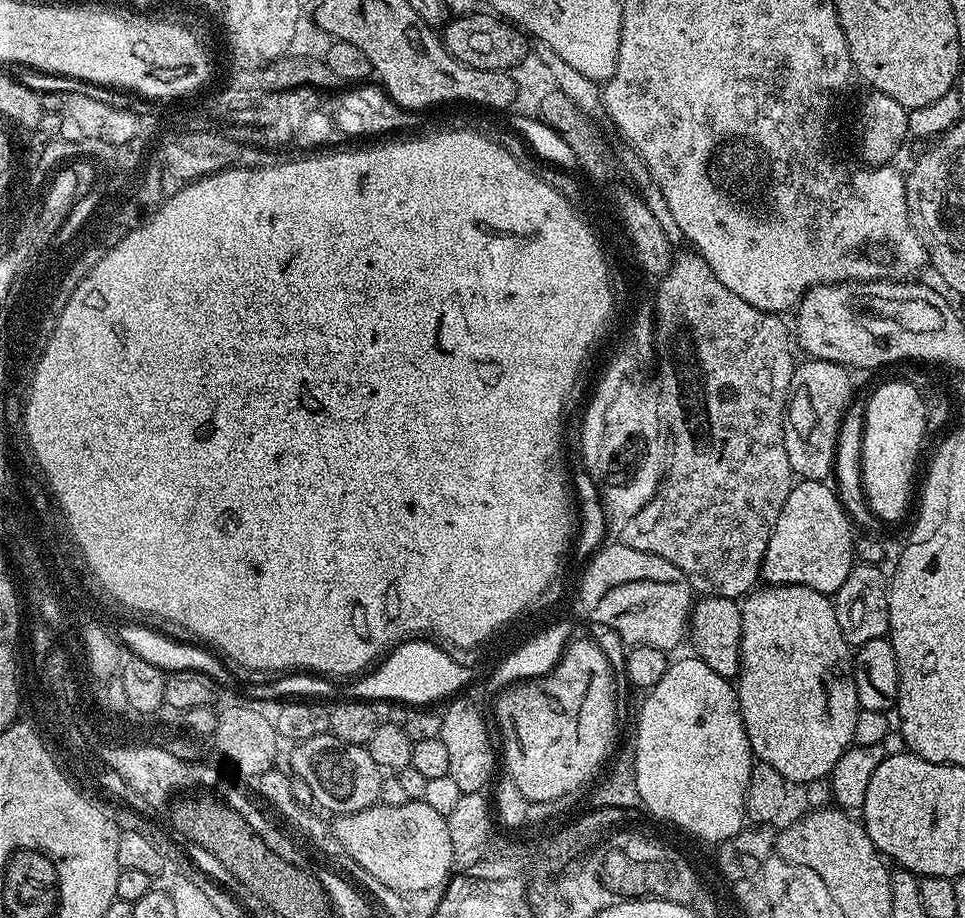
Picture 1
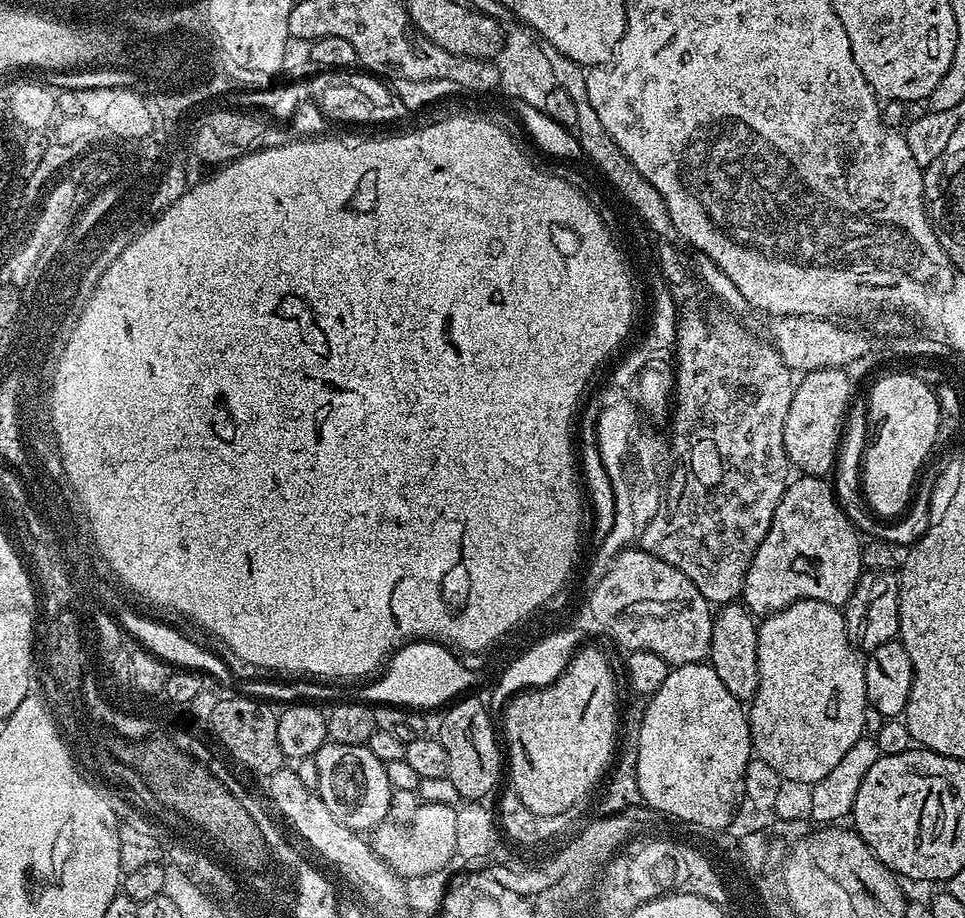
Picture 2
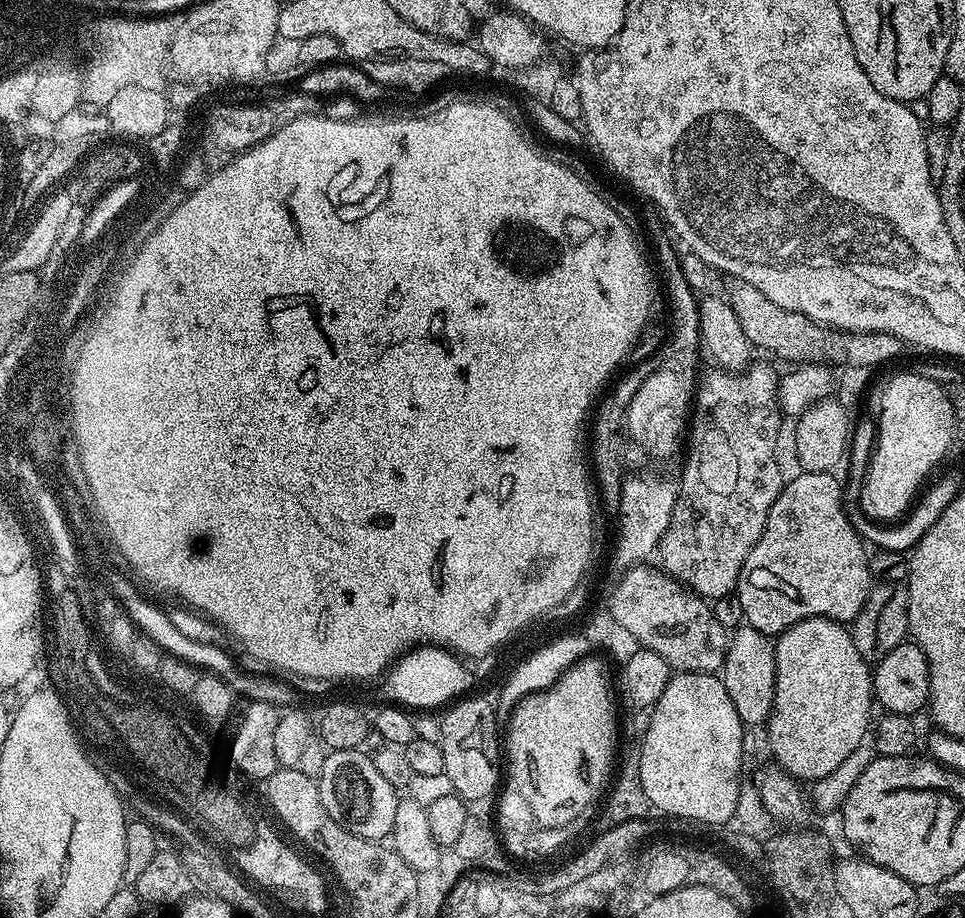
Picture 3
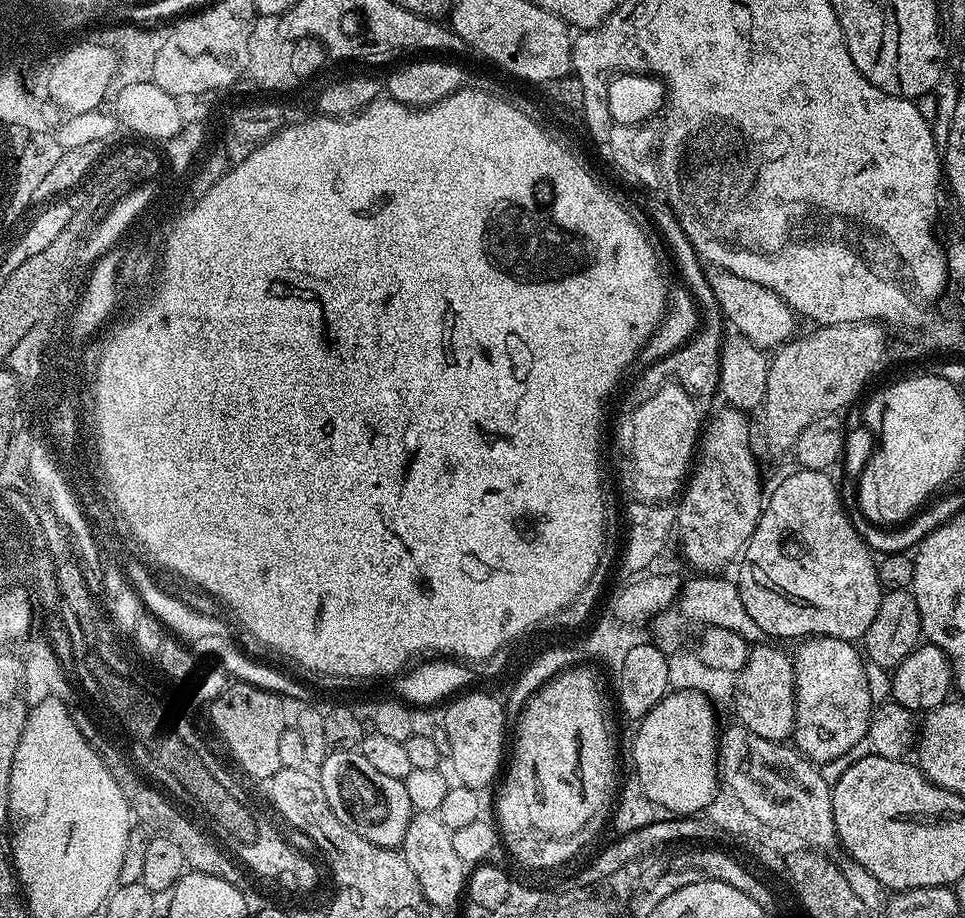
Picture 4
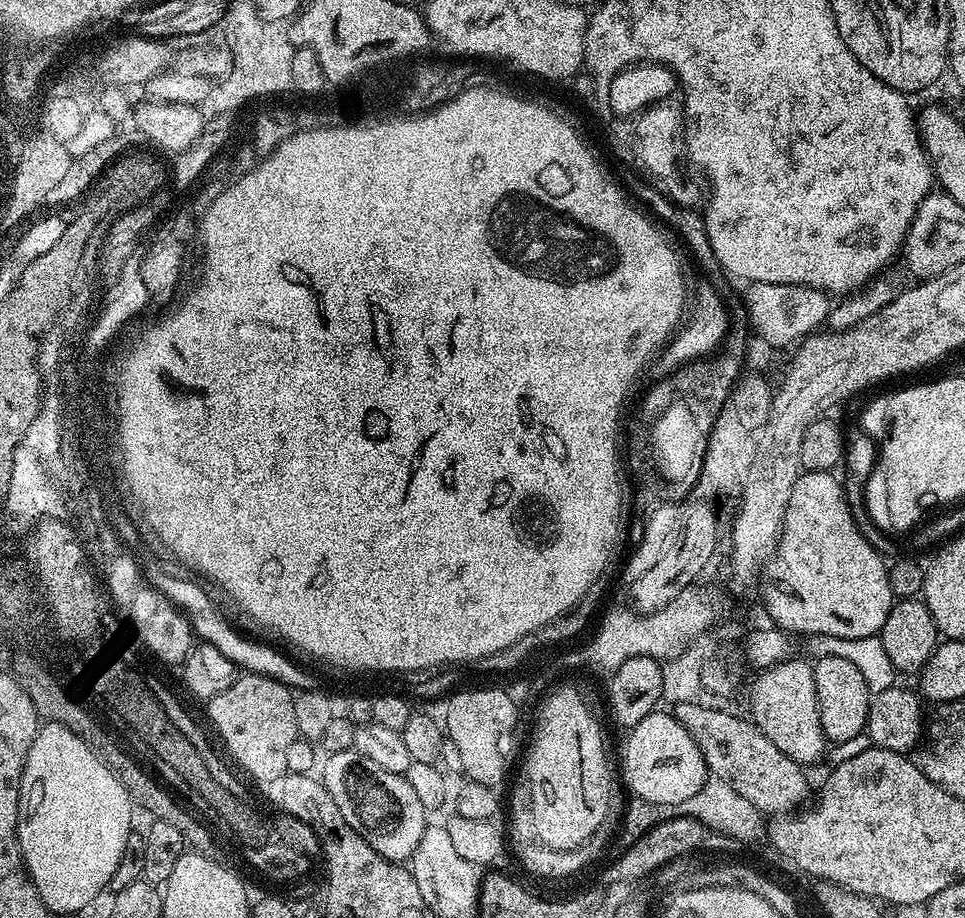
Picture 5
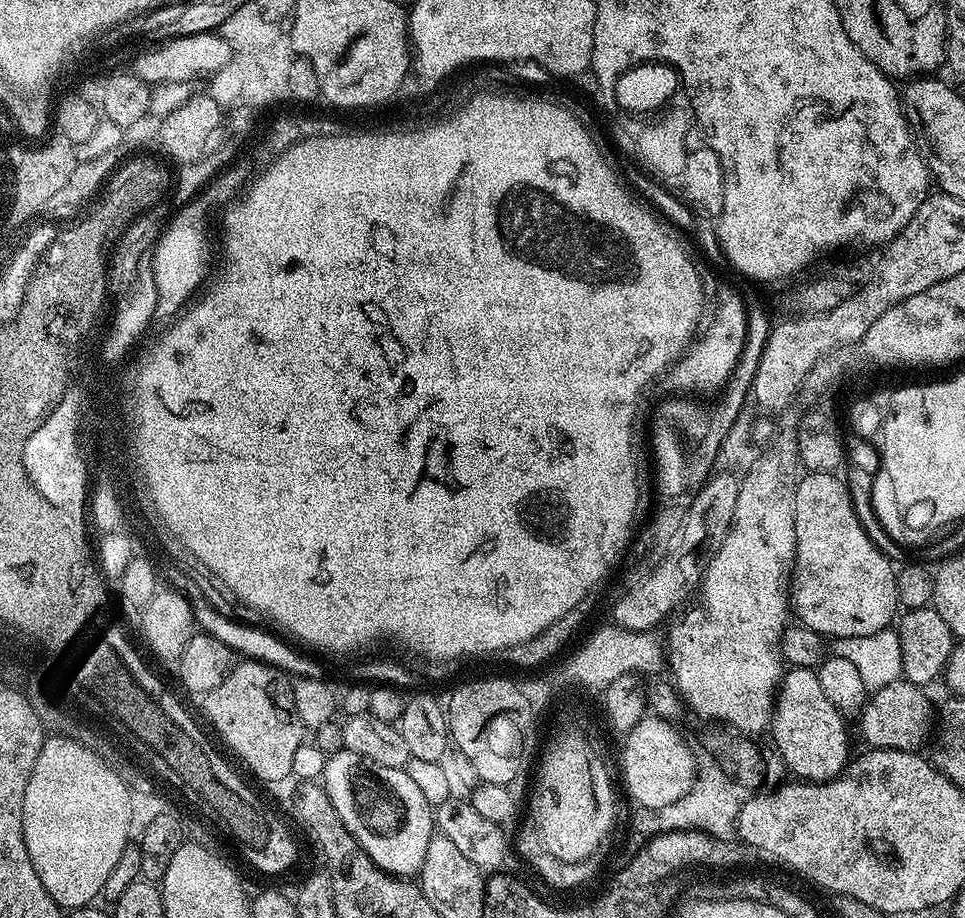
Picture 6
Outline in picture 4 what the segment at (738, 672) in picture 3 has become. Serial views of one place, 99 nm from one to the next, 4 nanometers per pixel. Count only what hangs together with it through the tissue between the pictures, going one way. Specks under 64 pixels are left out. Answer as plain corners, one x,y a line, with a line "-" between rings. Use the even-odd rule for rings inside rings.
771,643
757,644
749,651
748,661
736,676
734,707
735,718
760,738
784,742
793,735
796,726
796,665
793,657
780,648
771,648

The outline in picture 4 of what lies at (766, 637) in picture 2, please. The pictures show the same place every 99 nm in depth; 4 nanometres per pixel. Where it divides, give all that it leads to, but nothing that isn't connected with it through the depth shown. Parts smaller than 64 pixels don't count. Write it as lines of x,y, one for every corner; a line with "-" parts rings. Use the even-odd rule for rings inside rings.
813,636
794,652
796,665
795,747
817,765
840,758
868,735
874,705
866,682
866,660
853,641

